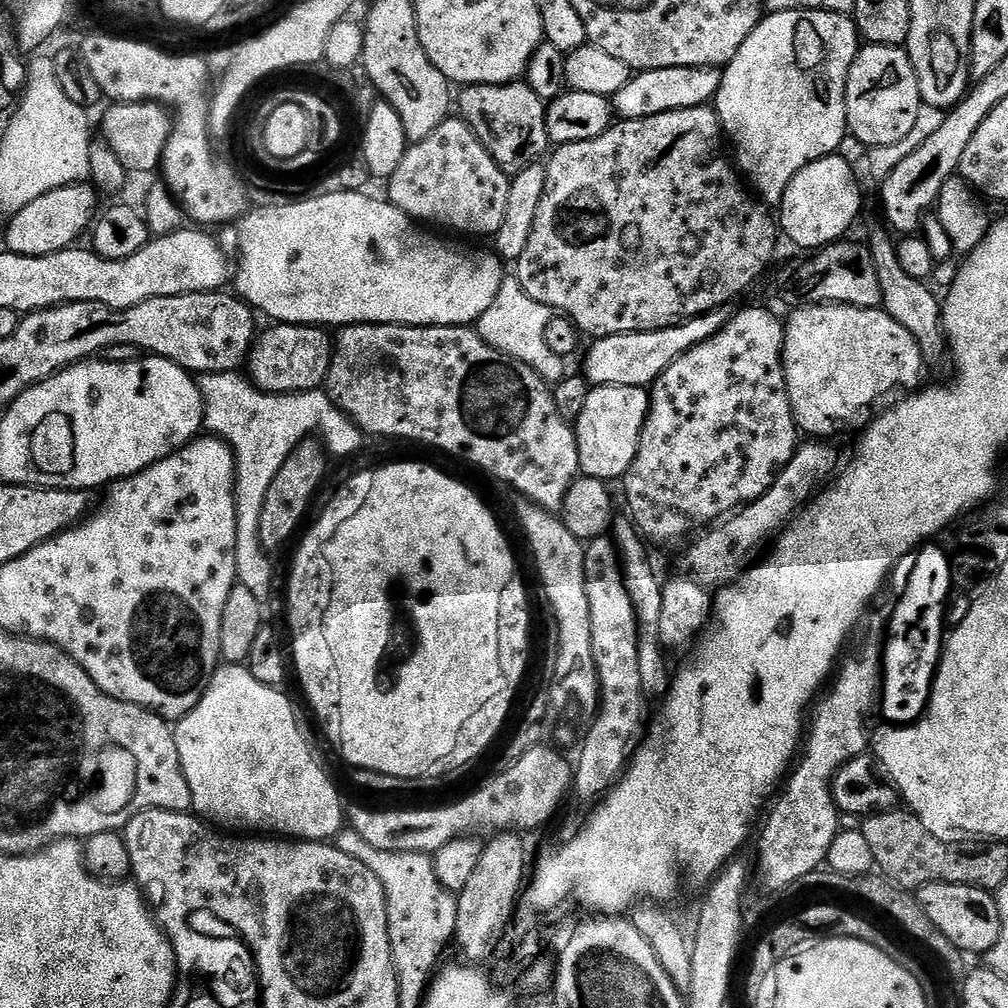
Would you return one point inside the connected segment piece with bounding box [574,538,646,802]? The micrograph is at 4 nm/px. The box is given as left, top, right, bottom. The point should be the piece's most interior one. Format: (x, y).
(612, 740)

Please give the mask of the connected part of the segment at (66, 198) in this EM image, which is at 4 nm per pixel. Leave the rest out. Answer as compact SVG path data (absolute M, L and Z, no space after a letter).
M85 182L50 190L50 194L42 194L42 198L30 202L30 206L22 206L22 210L7 221L8 229L4 232L7 251L19 256L45 256L73 247L79 241L76 239L89 231L97 215L96 196L97 189Z

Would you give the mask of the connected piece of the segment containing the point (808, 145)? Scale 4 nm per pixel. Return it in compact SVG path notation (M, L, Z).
M799 6L785 12L765 15L760 25L742 42L742 50L723 69L714 107L723 135L736 151L734 164L743 179L765 205L779 205L786 186L810 162L841 151L840 143L848 132L844 91L850 66L862 47L856 22L843 12L819 12Z

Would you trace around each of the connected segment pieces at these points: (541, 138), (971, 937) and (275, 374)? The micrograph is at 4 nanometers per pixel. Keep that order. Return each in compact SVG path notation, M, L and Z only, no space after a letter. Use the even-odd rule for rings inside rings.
M528 83L470 84L459 89L458 108L459 104L459 119L465 120L470 126L478 142L486 146L502 171L509 174L521 172L525 166L537 163L549 151L546 102L534 94Z
M924 884L915 889L914 895L926 918L930 918L936 929L961 952L987 954L998 942L998 936L1002 934L1002 918L993 893L961 884Z
M276 324L257 335L246 361L246 376L261 392L290 396L294 392L317 391L327 381L332 365L334 340L320 326Z

